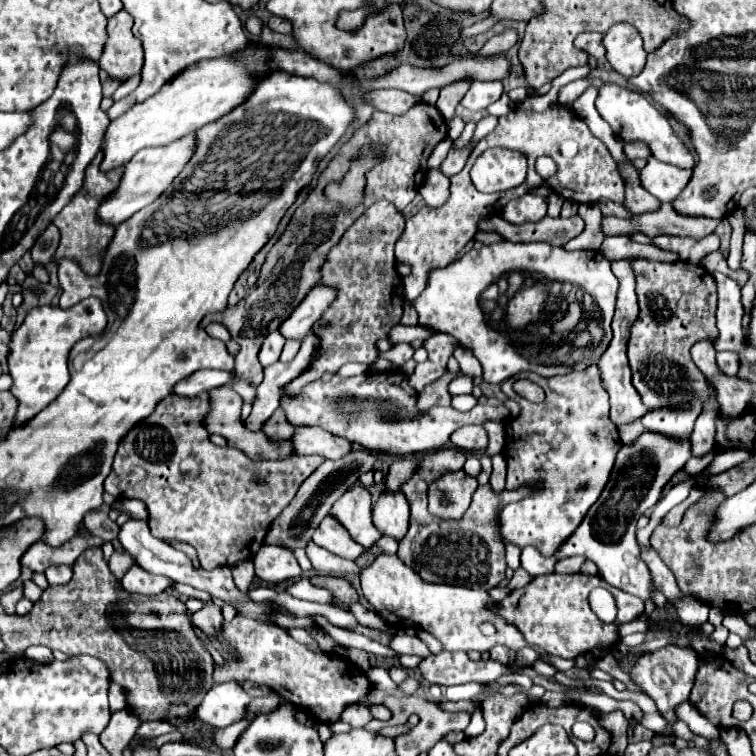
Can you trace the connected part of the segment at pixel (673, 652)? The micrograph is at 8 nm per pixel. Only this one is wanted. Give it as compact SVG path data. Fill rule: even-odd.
M664 646L656 652L648 652L642 654L636 664L630 668L630 678L632 682L648 696L654 700L658 712L662 714L662 718L666 720L666 730L660 732L660 736L672 738L674 730L672 724L678 720L676 716L676 706L688 700L688 692L692 690L694 684L694 676L696 676L696 664L698 664L698 654L694 650L686 650L686 648L676 648L676 646Z

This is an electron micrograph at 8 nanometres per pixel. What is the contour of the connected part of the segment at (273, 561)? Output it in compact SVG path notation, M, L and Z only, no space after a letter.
M262 544L260 552L254 556L254 568L256 576L266 584L278 584L302 576L302 568L296 562L294 554L280 546Z

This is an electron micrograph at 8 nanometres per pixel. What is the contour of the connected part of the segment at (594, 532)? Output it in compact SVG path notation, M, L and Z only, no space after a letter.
M644 430L632 444L622 444L616 454L610 480L604 488L604 496L596 500L592 512L588 512L584 518L584 524L580 524L580 528L572 534L572 540L568 540L568 544L564 544L564 548L560 548L552 560L548 560L548 556L540 556L540 552L534 548L524 548L522 568L532 578L536 578L540 574L552 574L554 564L560 558L584 556L598 566L598 574L610 586L634 594L642 600L650 598L652 576L648 576L648 570L644 568L644 562L638 554L636 520L660 500L664 484L688 462L688 458L692 458L688 438L672 438L652 430Z

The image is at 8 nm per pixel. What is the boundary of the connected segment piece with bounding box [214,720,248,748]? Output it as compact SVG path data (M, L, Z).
M236 722L232 724L232 728L222 728L222 730L214 730L214 742L220 748L234 748L234 744L238 742L238 736L242 736L244 728L248 728L248 722Z

